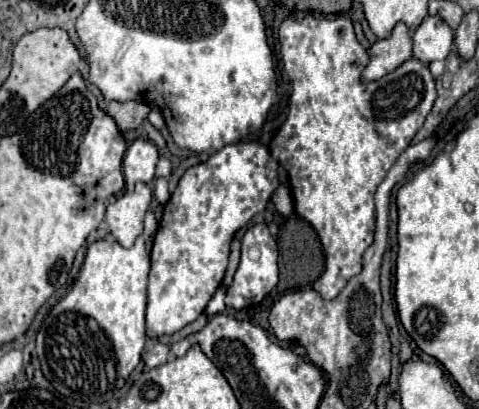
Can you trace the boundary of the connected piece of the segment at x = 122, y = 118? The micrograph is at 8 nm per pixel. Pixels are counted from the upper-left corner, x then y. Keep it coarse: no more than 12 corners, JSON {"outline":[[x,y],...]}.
{"outline":[[111,101],[107,113],[121,131],[137,129],[149,113],[139,101]]}

